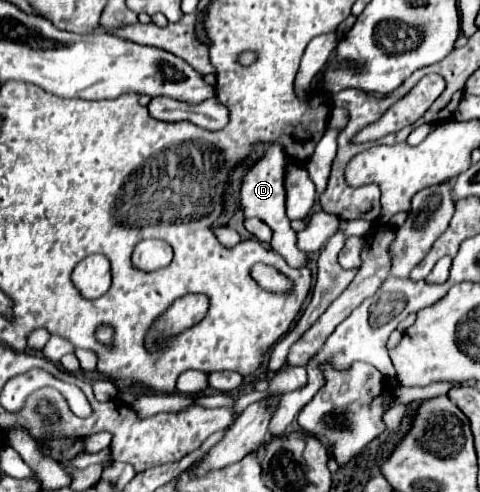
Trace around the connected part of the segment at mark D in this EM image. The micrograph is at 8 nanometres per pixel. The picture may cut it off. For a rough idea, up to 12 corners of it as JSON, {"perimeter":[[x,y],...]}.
{"perimeter":[[278,142],[248,168],[240,204],[274,232],[292,268],[306,264],[284,212],[284,150]]}

